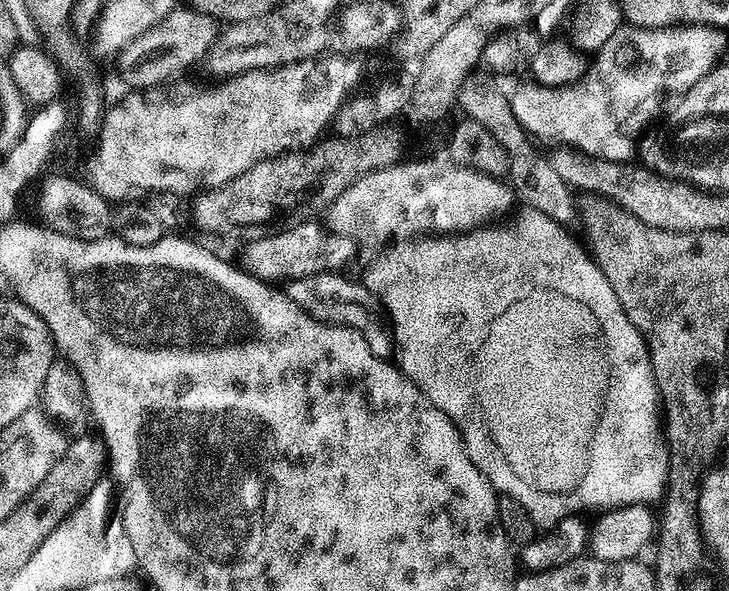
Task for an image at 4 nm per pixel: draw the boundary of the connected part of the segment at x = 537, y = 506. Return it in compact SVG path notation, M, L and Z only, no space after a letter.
M527 206L521 207L521 212L509 222L508 228L490 228L492 226L479 226L469 231L459 231L455 234L432 234L427 238L416 238L411 242L398 242L378 264L374 265L368 273L362 277L362 283L377 300L380 301L380 307L386 313L387 319L390 321L390 331L394 337L394 346L400 352L400 360L398 359L398 367L404 375L409 376L412 381L422 390L422 394L426 394L426 398L434 406L438 406L438 410L442 410L442 414L446 414L446 418L450 418L450 422L460 432L460 437L464 439L466 450L470 454L470 462L474 462L474 466L478 466L478 470L482 470L482 474L491 482L493 488L496 489L500 496L509 496L518 502L522 502L522 506L526 506L526 510L534 518L534 522L541 529L548 530L553 526L559 525L561 520L567 516L579 517L580 512L592 512L597 510L607 510L609 508L625 508L632 504L643 504L652 506L652 503L659 501L665 495L668 487L668 445L665 441L662 431L662 401L660 399L660 391L656 388L656 379L652 373L652 364L648 361L648 347L644 341L644 333L636 329L630 322L630 318L622 310L622 306L618 302L618 294L614 294L614 290L610 286L610 282L606 282L606 278L602 274L602 270L592 259L587 247L583 243L580 244L571 236L569 229L563 224L555 221L554 218L547 217L540 210Z

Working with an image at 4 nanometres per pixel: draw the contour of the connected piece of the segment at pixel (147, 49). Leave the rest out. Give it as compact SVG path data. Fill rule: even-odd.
M189 7L180 8L174 10L160 24L134 38L134 42L123 45L118 61L120 60L121 78L132 84L128 86L136 86L140 79L148 84L160 84L163 80L178 75L199 59L201 61L212 48L218 35L217 23L200 13L192 12Z

